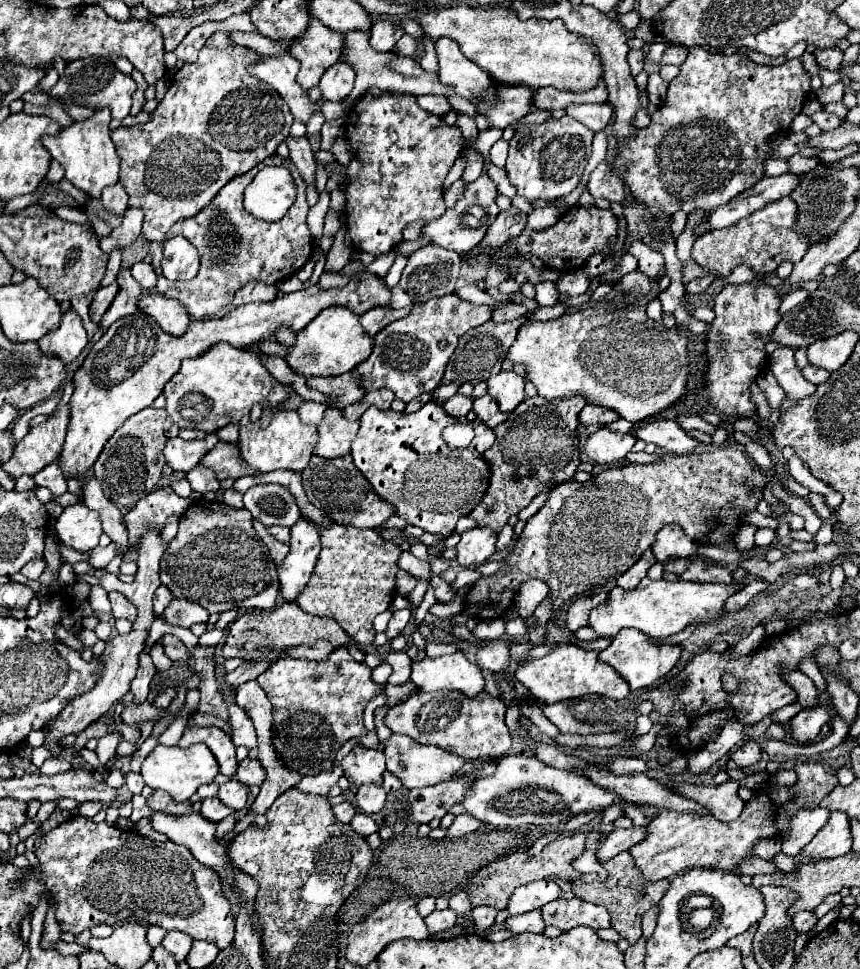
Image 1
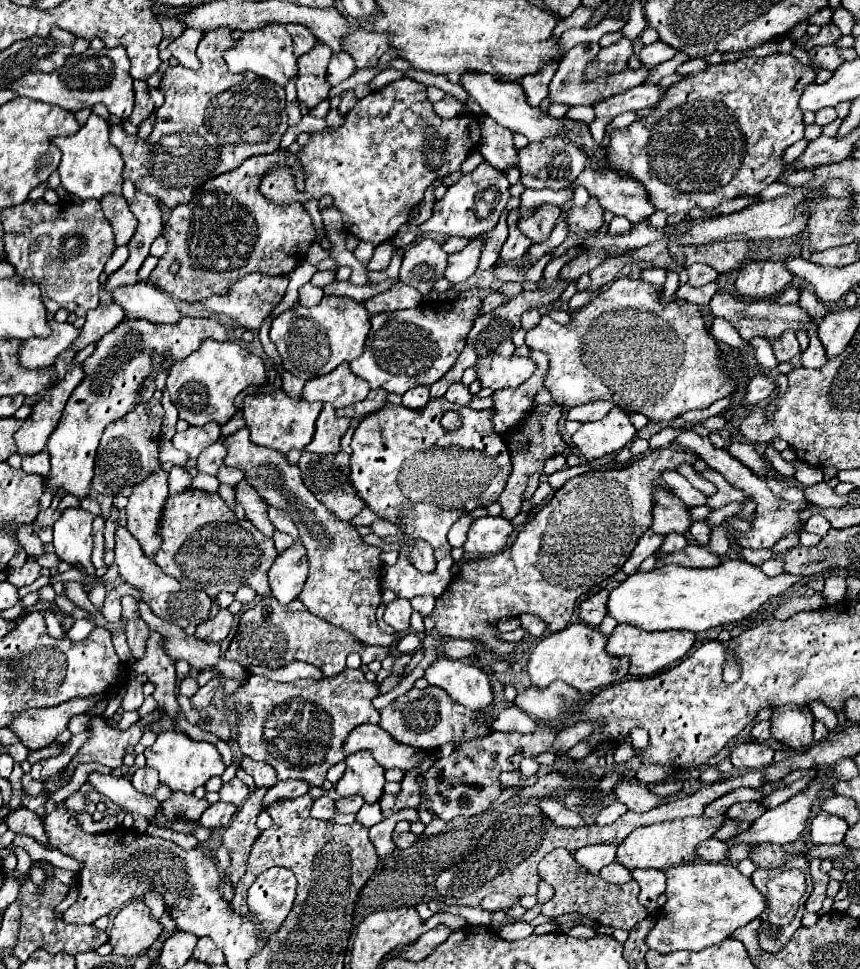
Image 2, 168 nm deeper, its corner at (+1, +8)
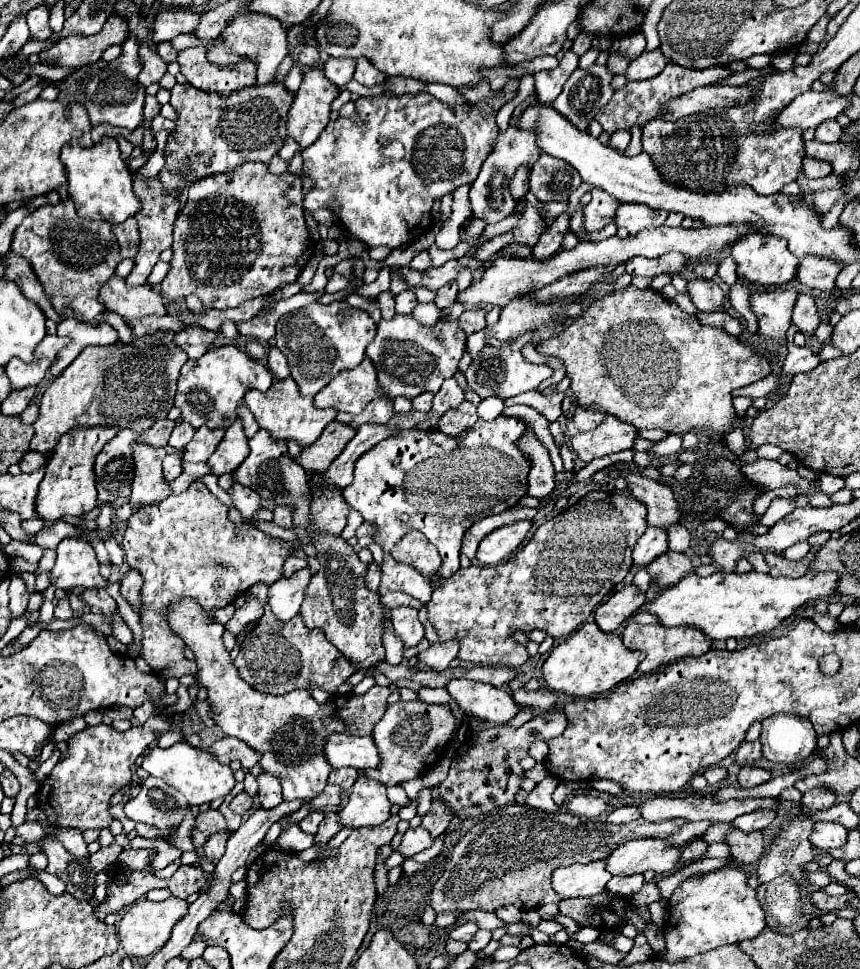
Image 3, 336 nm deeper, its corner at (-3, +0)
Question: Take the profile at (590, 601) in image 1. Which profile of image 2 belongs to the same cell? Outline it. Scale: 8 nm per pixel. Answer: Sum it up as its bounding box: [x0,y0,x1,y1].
[579,582,617,626]

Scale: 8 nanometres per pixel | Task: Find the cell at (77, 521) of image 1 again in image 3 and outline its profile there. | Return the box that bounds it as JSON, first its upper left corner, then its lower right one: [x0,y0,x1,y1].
[49,538,109,592]

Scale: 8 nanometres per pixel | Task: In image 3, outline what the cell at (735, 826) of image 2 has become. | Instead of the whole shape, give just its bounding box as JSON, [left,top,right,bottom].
[701,822,733,844]

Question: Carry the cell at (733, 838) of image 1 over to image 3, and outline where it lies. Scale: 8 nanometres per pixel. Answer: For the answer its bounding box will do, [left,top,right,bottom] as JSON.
[605,838,681,876]

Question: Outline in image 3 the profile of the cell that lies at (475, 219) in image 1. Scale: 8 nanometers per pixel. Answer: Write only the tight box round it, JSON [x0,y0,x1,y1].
[469,94,539,224]

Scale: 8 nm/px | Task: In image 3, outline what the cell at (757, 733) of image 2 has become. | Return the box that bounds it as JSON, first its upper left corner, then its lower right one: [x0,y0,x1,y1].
[735,742,761,766]

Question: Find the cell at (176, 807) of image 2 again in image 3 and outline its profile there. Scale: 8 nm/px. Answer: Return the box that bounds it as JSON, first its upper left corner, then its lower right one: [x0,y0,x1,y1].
[193,810,227,850]

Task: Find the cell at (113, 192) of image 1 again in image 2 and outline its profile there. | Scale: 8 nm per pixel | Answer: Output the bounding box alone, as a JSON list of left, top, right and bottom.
[101,196,137,246]

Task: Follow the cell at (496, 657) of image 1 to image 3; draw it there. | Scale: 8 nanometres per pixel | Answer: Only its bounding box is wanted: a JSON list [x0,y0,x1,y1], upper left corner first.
[417,642,459,670]

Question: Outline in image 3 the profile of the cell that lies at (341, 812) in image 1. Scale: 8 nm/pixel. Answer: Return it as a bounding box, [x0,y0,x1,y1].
[299,810,323,834]

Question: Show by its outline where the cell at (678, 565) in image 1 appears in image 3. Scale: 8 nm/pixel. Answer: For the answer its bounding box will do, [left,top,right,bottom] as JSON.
[669,524,691,552]

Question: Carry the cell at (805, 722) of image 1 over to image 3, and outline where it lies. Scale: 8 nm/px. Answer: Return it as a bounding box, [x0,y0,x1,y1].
[761,714,817,764]

